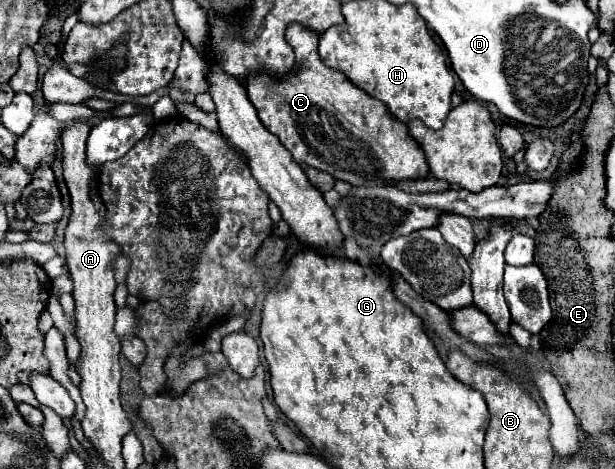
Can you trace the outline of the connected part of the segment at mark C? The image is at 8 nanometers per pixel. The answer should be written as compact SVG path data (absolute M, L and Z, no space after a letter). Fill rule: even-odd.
M294 24L286 32L288 44L296 52L296 68L288 78L278 80L268 74L256 74L246 82L246 92L254 108L258 110L258 118L274 136L278 136L280 144L288 148L296 162L310 164L318 170L332 174L336 180L350 182L352 186L392 186L394 180L408 178L426 178L428 164L424 160L424 152L410 138L406 124L398 122L388 114L384 104L348 82L340 70L332 70L318 56L318 34L312 30L304 30L300 24Z

